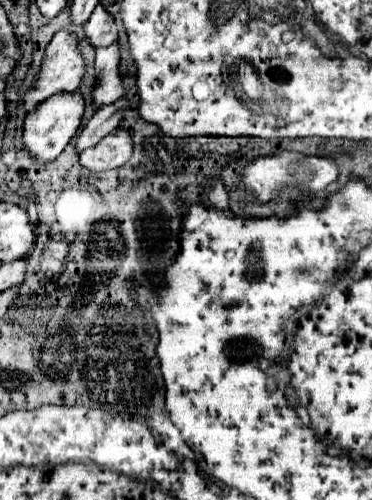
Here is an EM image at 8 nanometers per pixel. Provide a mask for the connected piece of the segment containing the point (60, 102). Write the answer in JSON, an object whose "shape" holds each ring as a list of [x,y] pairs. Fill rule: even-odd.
{"shape":[[[74,90],[70,94],[54,94],[54,98],[48,98],[44,106],[38,106],[38,110],[34,110],[34,114],[28,114],[24,120],[26,150],[42,162],[54,160],[66,148],[66,144],[76,136],[82,124],[84,108],[86,108],[86,100],[80,90]]]}

